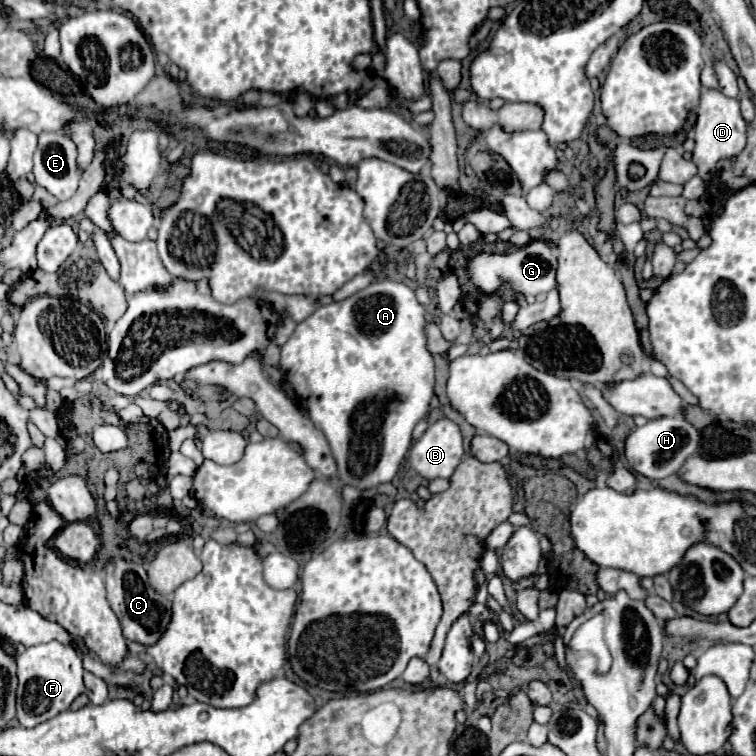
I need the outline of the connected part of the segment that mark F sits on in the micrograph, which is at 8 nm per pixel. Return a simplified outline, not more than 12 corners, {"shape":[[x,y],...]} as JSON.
{"shape":[[50,641],[18,661],[18,715],[34,727],[84,693],[82,657]]}

